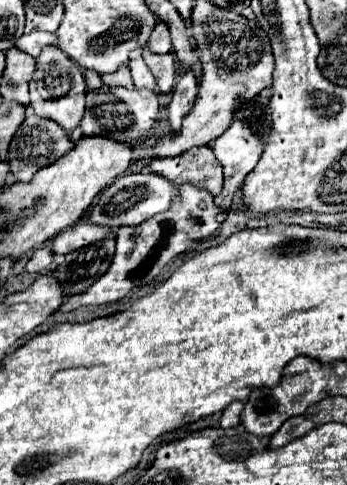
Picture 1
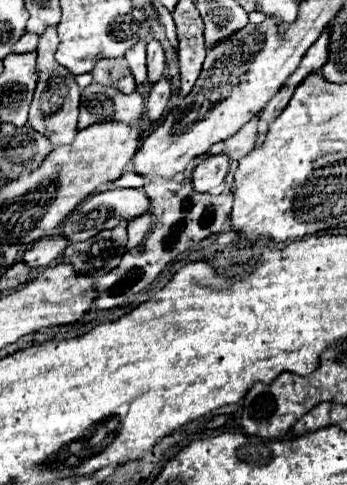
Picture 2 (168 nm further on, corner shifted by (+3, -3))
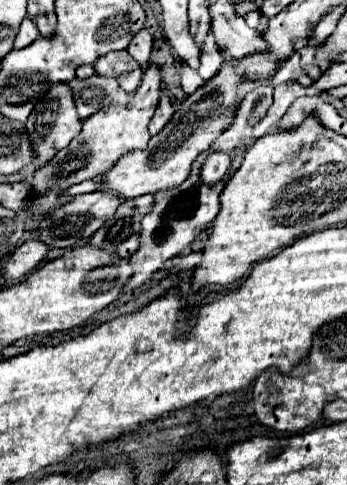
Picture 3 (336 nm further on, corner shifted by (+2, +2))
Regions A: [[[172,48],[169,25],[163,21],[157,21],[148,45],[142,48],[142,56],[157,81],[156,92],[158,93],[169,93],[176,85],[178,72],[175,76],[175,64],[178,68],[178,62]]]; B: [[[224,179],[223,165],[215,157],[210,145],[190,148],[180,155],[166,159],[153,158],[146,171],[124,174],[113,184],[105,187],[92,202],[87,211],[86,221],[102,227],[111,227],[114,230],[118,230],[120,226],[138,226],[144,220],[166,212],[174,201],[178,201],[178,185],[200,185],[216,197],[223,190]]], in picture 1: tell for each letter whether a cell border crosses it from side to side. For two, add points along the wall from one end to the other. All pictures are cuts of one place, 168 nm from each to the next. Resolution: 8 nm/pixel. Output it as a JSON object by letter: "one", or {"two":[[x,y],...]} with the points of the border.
{"A":{"two":[[148,45],[151,51],[160,53],[168,51],[172,53]]},"B":{"two":[[147,170],[160,173],[177,185]]}}

